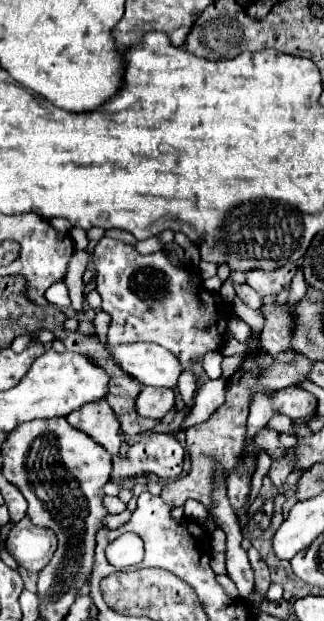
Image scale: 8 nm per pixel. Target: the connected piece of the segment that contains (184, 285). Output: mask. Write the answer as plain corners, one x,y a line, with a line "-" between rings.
102,237
94,247
94,267
102,311
112,317
108,343
158,343
176,355
184,371
190,369
200,379
204,375
202,359
208,351
220,351
228,335
248,335
249,339
250,327
232,317
222,297
208,291
202,281
198,283
186,267
170,263
164,251
142,255
132,245

